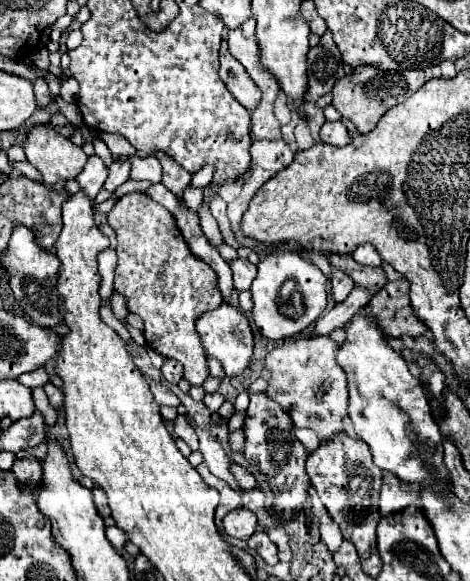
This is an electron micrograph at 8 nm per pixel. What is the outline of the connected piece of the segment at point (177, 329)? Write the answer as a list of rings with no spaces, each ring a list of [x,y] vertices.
[[[130,192],[122,196],[108,212],[108,224],[116,232],[118,240],[114,288],[126,296],[128,310],[142,318],[144,338],[150,348],[164,358],[182,362],[184,378],[192,386],[202,386],[210,372],[194,318],[220,306],[222,292],[218,288],[218,274],[210,268],[210,264],[190,252],[174,216],[144,192]]]

